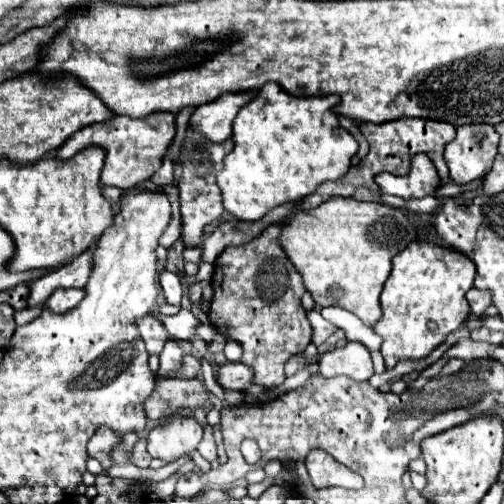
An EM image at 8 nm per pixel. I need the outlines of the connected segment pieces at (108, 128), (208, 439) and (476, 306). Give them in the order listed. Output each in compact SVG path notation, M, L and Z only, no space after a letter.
M152 113L146 119L130 119L130 117L112 117L102 123L92 123L76 131L62 147L54 151L56 159L72 159L76 153L80 153L86 147L102 147L106 151L100 185L112 185L122 191L128 191L146 179L160 167L162 157L166 155L166 149L170 141L174 139L176 127L174 127L174 115L172 113Z
M210 425L204 429L204 437L202 437L202 441L200 441L198 445L198 451L202 455L206 455L206 459L208 459L210 463L216 459L216 443L214 443L212 427L210 427Z
M472 287L468 293L466 293L466 299L470 303L470 309L474 315L484 315L486 307L492 303L492 293L488 291L480 291L476 287Z

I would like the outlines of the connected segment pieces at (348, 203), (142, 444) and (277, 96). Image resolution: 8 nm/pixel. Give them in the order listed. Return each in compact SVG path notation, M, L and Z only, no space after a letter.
M334 197L312 211L296 213L284 225L280 245L302 273L306 289L320 307L342 307L372 327L382 317L378 297L390 275L392 257L416 239L416 229L400 209Z
M138 439L138 443L134 445L134 453L132 453L132 463L136 467L148 467L152 461L150 453L146 451L146 439Z
M268 83L256 93L256 97L240 109L232 125L234 149L224 159L224 169L216 183L222 191L224 209L240 221L258 221L270 209L286 203L300 201L316 191L326 181L338 181L350 169L350 157L358 151L356 139L338 125L332 107L340 101L336 95L328 97L292 97L280 85Z

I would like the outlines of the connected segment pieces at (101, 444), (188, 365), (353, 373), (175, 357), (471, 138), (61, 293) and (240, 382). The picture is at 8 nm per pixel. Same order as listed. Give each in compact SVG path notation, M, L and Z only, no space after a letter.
M100 427L100 429L94 433L94 437L90 439L90 443L88 443L88 453L90 453L94 459L98 459L104 469L108 469L108 467L112 465L112 461L110 461L110 449L112 449L118 441L120 441L118 435L114 435L114 433L112 433L110 429L106 429L106 427Z
M188 355L186 361L184 361L182 371L178 373L178 377L188 377L188 379L190 377L196 377L200 373L200 369L202 369L202 361L196 359L196 357L192 357L192 355Z
M348 343L344 347L336 347L326 351L318 359L322 377L346 375L354 381L366 381L374 375L374 365L370 351L362 343Z
M168 341L166 347L164 347L164 351L160 353L160 369L158 369L160 377L156 377L156 381L168 379L170 373L180 371L182 359L184 359L184 351L180 349L180 345L176 341Z
M492 125L482 127L482 131L458 129L456 139L450 141L444 151L450 179L454 183L470 183L484 177L492 169L498 139L500 137Z
M56 289L52 297L46 301L46 307L54 313L66 313L74 309L84 297L84 289Z
M226 363L218 369L218 383L226 389L246 391L252 385L252 367L244 363Z

